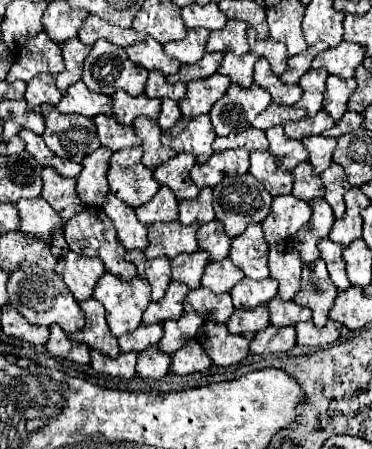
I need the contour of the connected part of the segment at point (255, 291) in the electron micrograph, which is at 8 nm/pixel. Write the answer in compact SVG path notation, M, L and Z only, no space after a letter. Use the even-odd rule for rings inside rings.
M244 277L242 283L234 285L234 291L230 291L230 295L236 309L252 309L260 303L268 303L272 297L278 295L278 281L270 277L262 281Z

